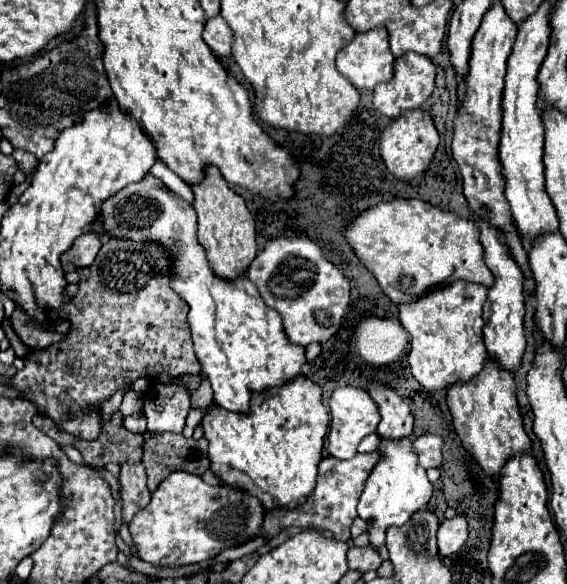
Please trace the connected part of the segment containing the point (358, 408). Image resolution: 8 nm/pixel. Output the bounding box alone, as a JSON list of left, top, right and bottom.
[327,386,379,460]

